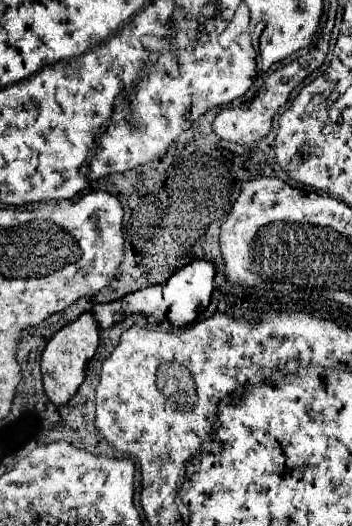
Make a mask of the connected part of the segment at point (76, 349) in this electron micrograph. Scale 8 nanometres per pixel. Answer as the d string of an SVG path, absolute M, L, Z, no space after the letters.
M93 312L81 314L75 322L63 326L45 346L43 358L41 358L41 374L43 374L43 386L45 394L53 404L67 404L69 398L77 392L85 378L85 370L93 354L99 346L99 324L93 318Z

